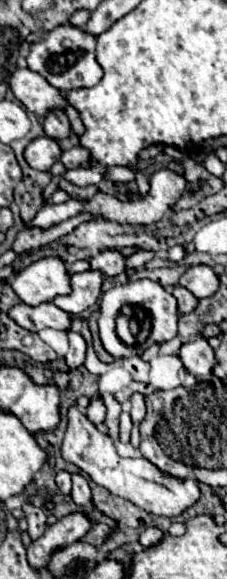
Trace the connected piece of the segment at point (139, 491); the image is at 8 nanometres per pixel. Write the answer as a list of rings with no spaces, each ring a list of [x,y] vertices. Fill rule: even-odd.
[[[73,407],[69,411],[69,425],[61,443],[61,455],[65,461],[77,465],[83,473],[91,477],[97,485],[109,489],[113,495],[131,501],[133,505],[145,509],[147,513],[159,515],[159,517],[175,517],[181,515],[185,509],[193,507],[199,497],[199,485],[197,481],[181,481],[181,479],[171,479],[163,475],[153,463],[147,463],[147,459],[125,459],[119,457],[115,451],[115,445],[109,435],[101,433],[89,419],[87,415],[81,413],[79,407]]]

